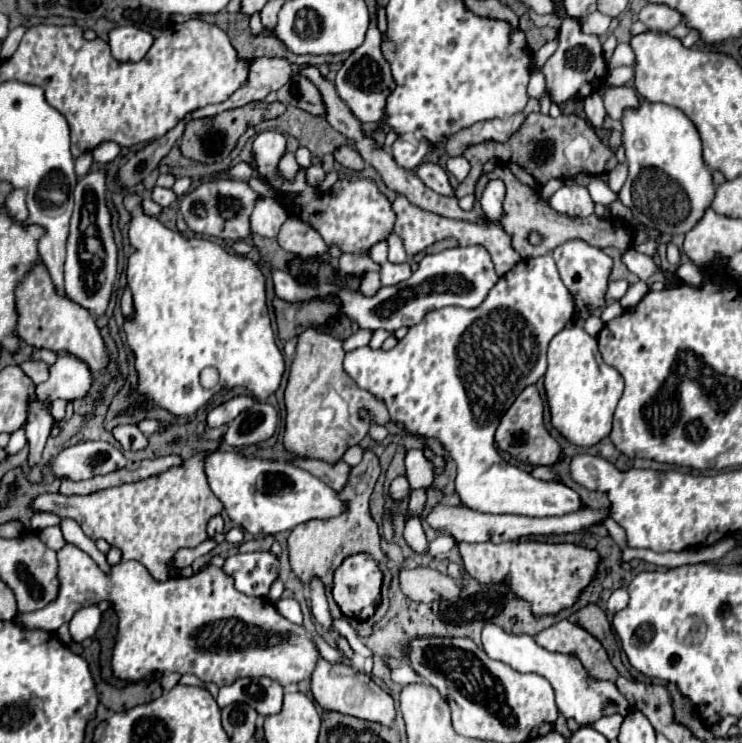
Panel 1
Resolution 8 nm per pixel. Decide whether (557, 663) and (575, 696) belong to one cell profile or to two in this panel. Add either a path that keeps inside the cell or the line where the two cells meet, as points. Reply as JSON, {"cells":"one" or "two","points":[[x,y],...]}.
{"cells":"one","points":[[565,678]]}

